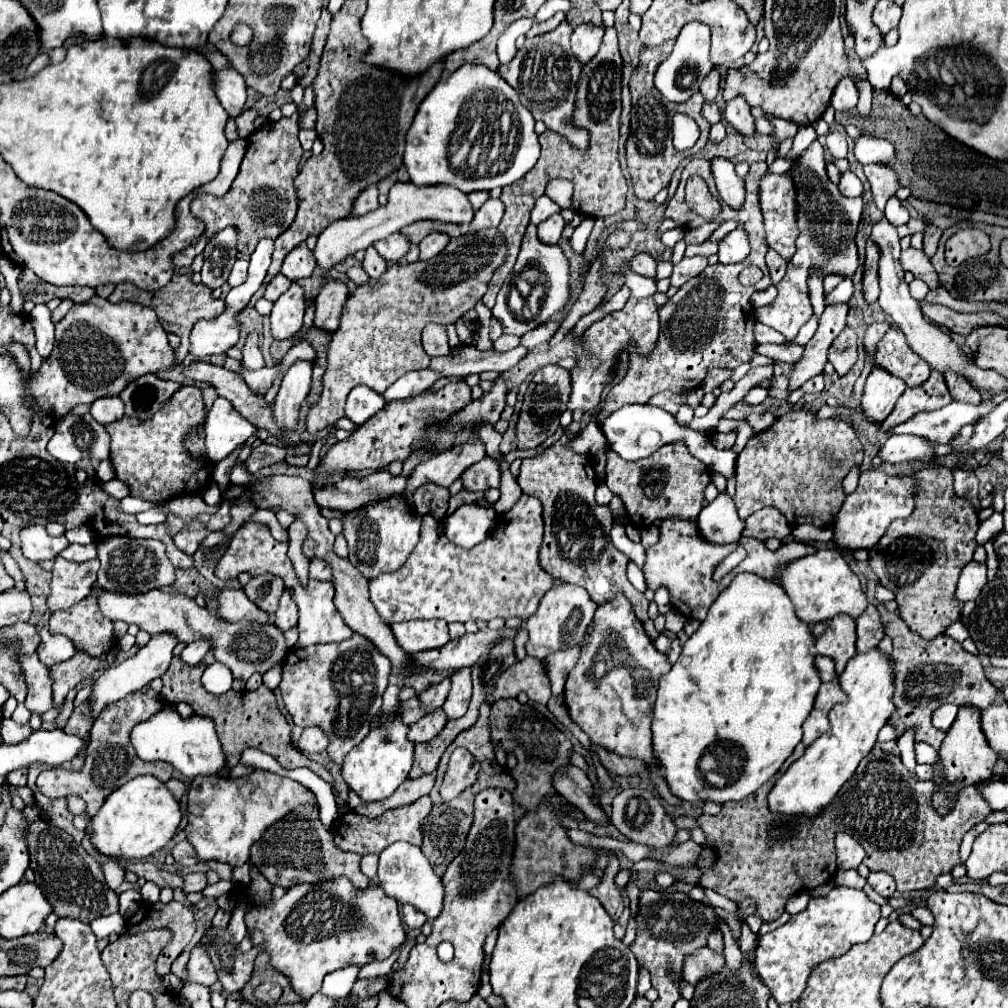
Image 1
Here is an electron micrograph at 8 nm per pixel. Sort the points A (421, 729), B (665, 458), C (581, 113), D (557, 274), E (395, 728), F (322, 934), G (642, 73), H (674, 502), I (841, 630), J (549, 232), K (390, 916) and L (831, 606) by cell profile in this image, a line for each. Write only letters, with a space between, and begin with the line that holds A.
A
B H
C
D
E
F K
G
I
J
L

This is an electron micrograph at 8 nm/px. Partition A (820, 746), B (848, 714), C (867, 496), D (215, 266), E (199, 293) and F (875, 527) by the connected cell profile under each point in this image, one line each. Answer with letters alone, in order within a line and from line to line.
A B
C F
D
E

